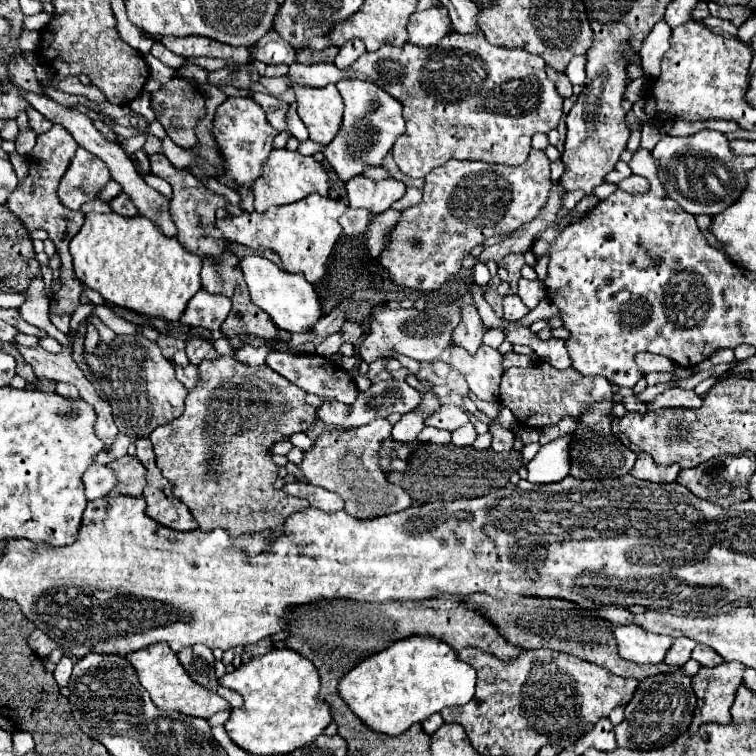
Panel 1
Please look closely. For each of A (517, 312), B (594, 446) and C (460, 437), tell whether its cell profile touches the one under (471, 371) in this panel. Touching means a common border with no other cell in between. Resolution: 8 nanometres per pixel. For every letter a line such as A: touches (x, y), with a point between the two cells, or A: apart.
A: apart
B: touches (498, 385)
C: apart

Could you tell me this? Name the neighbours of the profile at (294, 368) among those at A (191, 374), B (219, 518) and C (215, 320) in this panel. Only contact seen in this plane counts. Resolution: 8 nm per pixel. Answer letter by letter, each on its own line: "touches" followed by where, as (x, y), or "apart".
A: apart
B: touches (285, 378)
C: apart

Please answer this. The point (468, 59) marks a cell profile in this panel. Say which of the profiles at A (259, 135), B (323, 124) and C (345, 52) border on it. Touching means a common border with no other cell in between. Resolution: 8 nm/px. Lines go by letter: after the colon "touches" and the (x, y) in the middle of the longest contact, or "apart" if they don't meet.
A: apart
B: touches (314, 86)
C: touches (350, 65)

